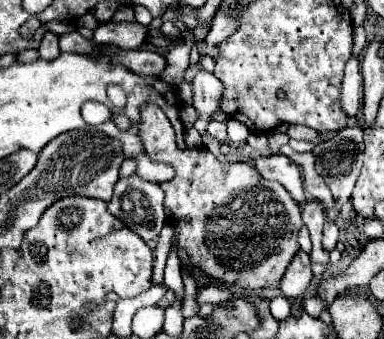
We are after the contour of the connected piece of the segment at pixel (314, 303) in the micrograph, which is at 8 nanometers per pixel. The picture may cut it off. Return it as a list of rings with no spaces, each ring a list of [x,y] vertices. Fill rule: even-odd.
[[[310,297],[304,301],[304,309],[308,315],[312,317],[320,317],[320,313],[324,311],[324,303],[318,299],[318,297]]]

